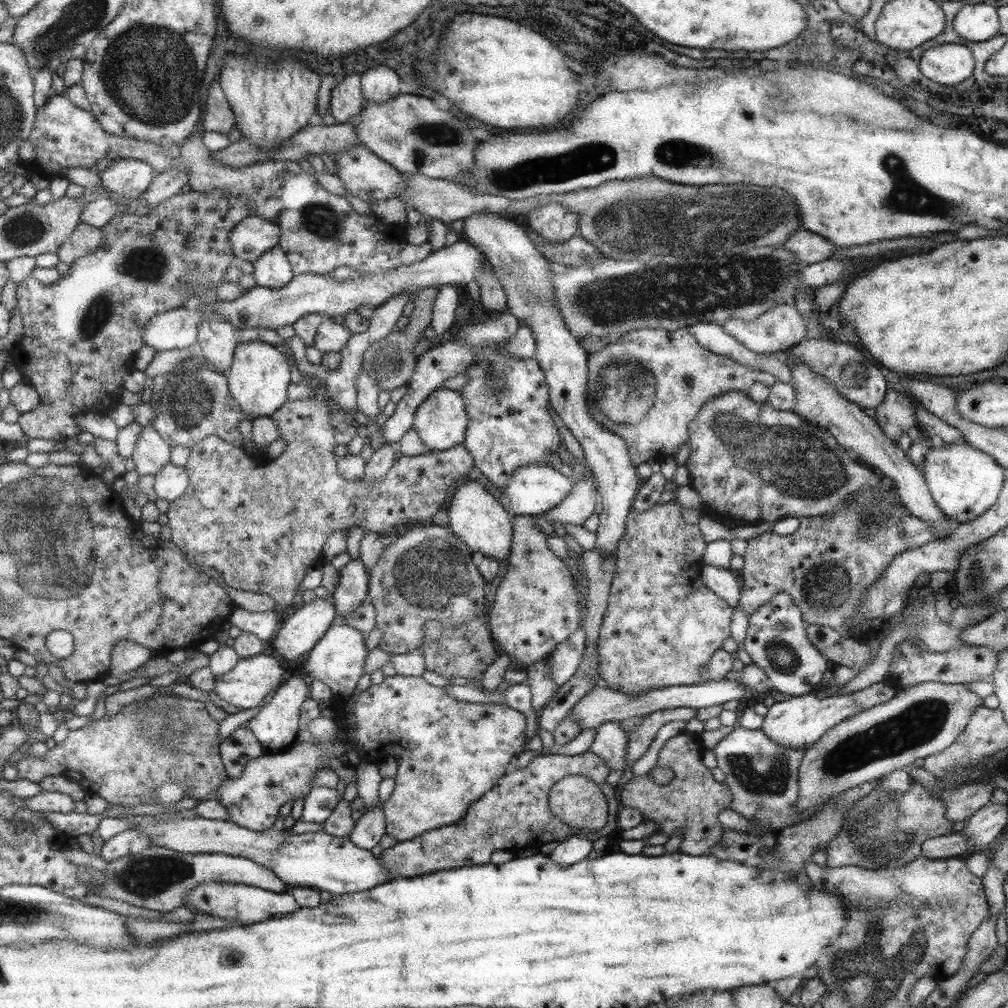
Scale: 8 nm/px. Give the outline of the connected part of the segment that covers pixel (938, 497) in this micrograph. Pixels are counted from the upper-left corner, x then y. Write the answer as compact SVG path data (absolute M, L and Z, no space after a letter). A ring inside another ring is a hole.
M961 440L931 448L925 455L924 464L933 499L954 525L966 524L985 515L997 502L1005 482L1004 468L996 458Z

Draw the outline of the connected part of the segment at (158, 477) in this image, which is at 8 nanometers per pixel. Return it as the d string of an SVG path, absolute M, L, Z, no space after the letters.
M168 462L155 474L153 491L157 498L164 498L171 503L185 494L189 480L190 476L185 467Z

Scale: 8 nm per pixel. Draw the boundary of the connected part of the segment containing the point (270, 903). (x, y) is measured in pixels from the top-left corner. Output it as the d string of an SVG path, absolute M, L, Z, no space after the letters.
M227 882L199 884L185 894L185 904L197 908L200 912L210 914L210 916L237 920L247 925L270 920L275 916L292 914L301 907L297 903L296 897L292 896L290 892L275 893L269 889L256 888L254 885L228 884Z

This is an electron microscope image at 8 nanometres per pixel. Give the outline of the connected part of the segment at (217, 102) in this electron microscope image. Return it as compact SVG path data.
M218 80L212 82L208 90L208 100L206 100L206 116L204 116L204 128L214 130L214 132L233 131L235 129L235 116L230 108L225 93Z

